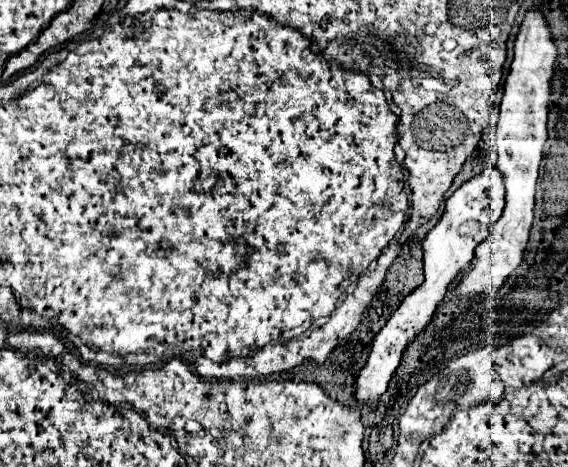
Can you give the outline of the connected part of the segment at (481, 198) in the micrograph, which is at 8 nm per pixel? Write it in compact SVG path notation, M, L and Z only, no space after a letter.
M495 160L487 162L487 166L481 170L481 174L473 176L471 180L467 180L463 186L459 186L453 192L453 196L447 200L447 210L445 210L443 218L437 222L437 226L427 234L427 238L423 242L425 282L401 302L397 312L389 318L389 322L375 336L369 360L357 376L355 400L377 402L379 396L387 390L387 384L401 362L401 354L405 352L409 342L413 342L425 330L425 326L431 322L437 304L447 294L447 286L473 260L475 246L489 236L491 226L501 218L503 206L505 206L503 176L501 176Z

